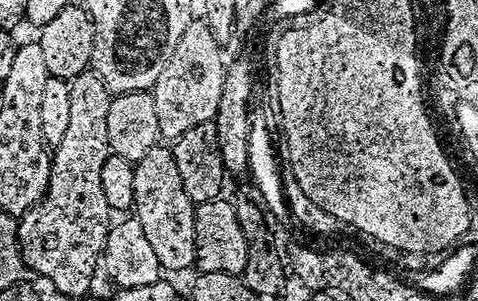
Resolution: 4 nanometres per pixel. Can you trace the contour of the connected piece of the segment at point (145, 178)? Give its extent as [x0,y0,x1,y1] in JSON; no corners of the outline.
[133,144,197,273]

